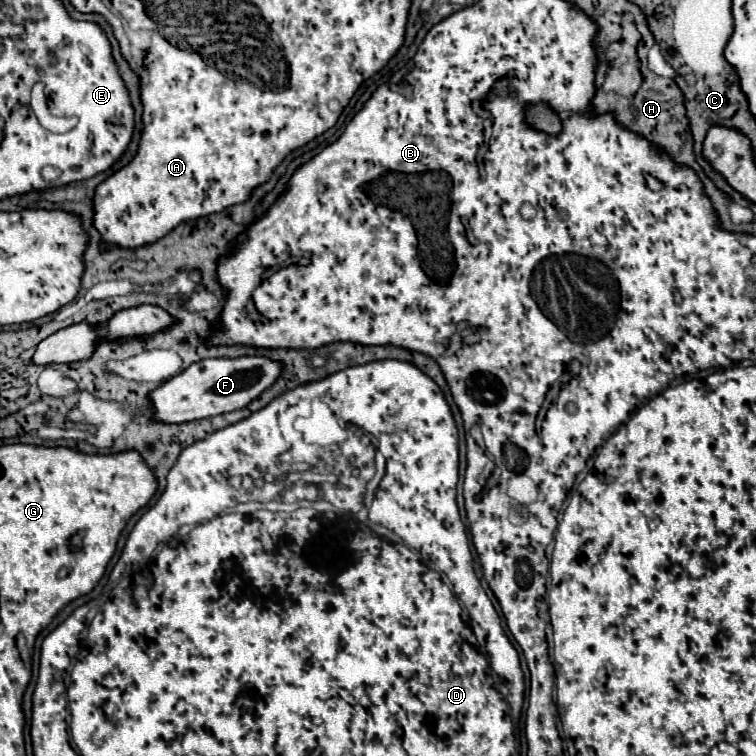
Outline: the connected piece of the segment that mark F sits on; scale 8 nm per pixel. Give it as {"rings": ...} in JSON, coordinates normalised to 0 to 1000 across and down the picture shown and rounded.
{"rings":[[[353,471],[263,476],[200,519],[197,526],[202,534],[205,556],[221,561],[239,561],[324,540],[345,519],[361,511],[372,492],[374,484],[369,484],[369,479],[358,479],[358,474]]]}

